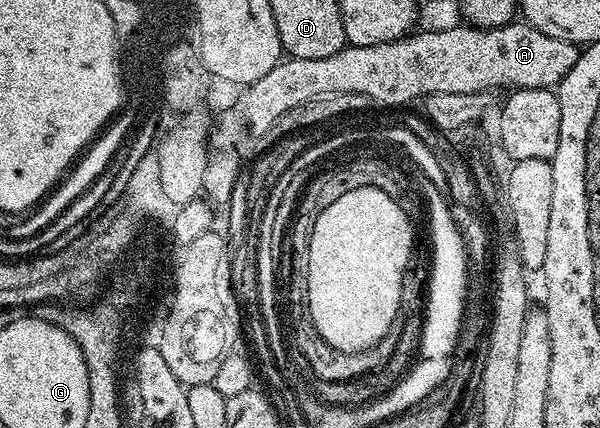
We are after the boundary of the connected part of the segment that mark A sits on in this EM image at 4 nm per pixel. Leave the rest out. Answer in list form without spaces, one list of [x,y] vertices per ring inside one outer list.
[[[513,21],[505,27],[474,27],[459,25],[448,27],[445,31],[420,31],[409,33],[403,39],[395,39],[389,43],[354,47],[345,45],[338,53],[331,57],[317,59],[281,58],[279,63],[266,73],[266,77],[258,77],[258,81],[247,84],[240,95],[240,111],[228,111],[220,119],[220,143],[228,147],[240,139],[244,131],[244,123],[252,126],[251,134],[262,134],[282,113],[294,109],[294,105],[302,105],[311,99],[327,97],[329,95],[345,95],[346,93],[362,93],[373,104],[385,103],[388,107],[400,107],[411,99],[423,100],[429,95],[437,93],[478,94],[491,92],[494,87],[508,87],[507,89],[534,89],[535,87],[555,88],[574,69],[580,51],[577,44],[570,41],[558,41],[558,37],[546,37],[546,33],[538,33],[529,23]]]

